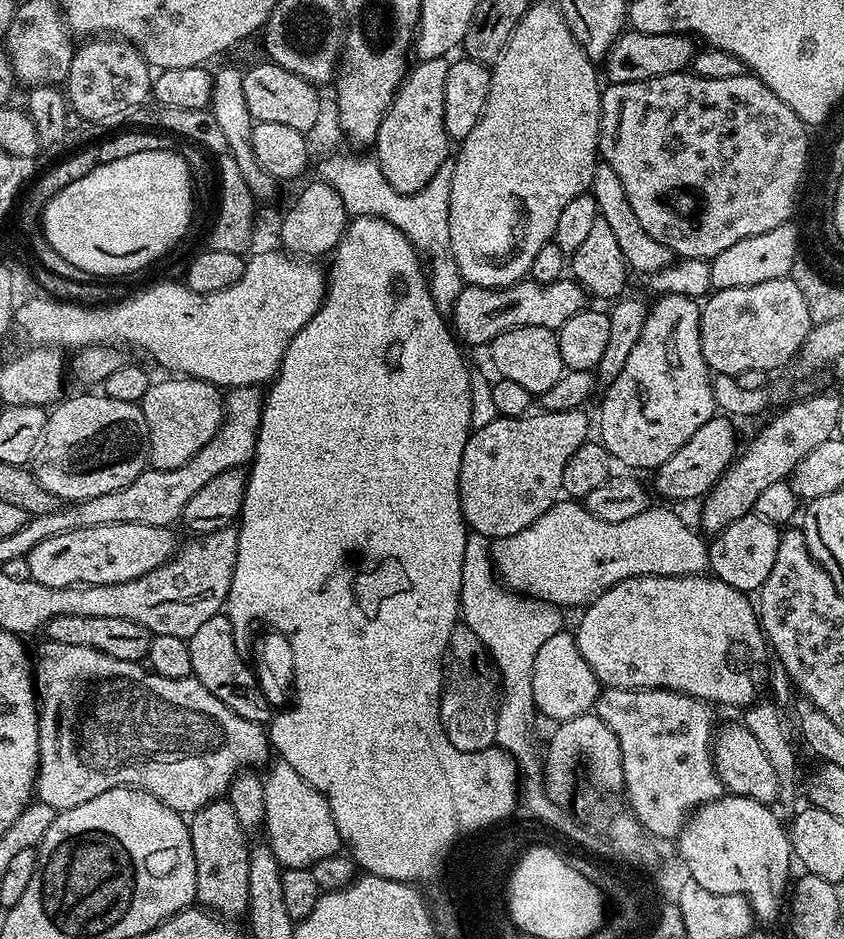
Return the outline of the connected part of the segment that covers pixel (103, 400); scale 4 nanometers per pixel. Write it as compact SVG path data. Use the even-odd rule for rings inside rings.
M105 394L70 396L48 412L40 446L34 453L36 481L60 502L98 498L98 494L130 486L150 464L148 427L139 403L118 401Z

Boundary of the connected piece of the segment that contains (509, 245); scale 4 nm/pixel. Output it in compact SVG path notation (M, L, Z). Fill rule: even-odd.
M536 2L529 3L526 14L518 22L518 26L510 34L508 44L504 47L504 52L496 60L496 63L491 65L490 71L492 77L490 78L490 94L486 98L486 106L482 110L482 114L478 118L478 126L474 126L474 130L470 130L470 134L466 139L459 141L458 148L460 153L457 154L456 160L454 156L454 163L452 164L452 185L450 186L450 246L452 247L452 260L458 262L458 270L462 274L465 285L473 284L479 288L509 288L512 284L518 284L525 279L532 271L532 263L535 256L538 255L538 250L542 250L542 246L546 246L556 235L556 227L558 226L558 218L562 215L562 210L566 210L566 206L575 196L585 195L592 187L592 179L594 178L594 170L598 163L598 153L600 151L600 94L602 91L602 84L596 81L596 68L594 63L585 52L578 46L578 42L574 38L574 34L566 26L564 15L561 14L559 7L555 3L552 4L536 4Z

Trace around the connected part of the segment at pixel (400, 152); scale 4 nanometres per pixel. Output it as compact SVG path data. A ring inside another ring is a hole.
M443 56L419 61L400 83L388 112L382 118L382 126L378 128L374 159L386 182L402 194L422 190L422 186L426 186L426 182L430 182L449 159L450 141L444 129L448 66L449 61Z

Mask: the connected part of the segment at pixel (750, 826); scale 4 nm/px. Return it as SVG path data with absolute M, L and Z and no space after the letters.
M725 794L719 800L696 809L688 817L678 837L678 855L688 859L691 883L697 883L713 894L743 895L752 907L757 921L774 919L780 912L780 903L783 900L785 903L790 877L793 875L792 868L794 869L792 842L785 825L783 828L779 819L781 820L781 817L769 805L754 802L754 798L731 794Z

